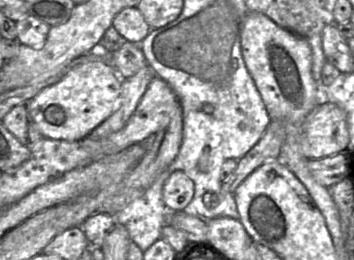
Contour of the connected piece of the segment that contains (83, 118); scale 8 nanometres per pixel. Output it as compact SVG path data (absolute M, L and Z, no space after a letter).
M106 60L73 65L61 80L41 90L30 100L30 112L44 138L78 141L88 136L117 109L122 78Z

